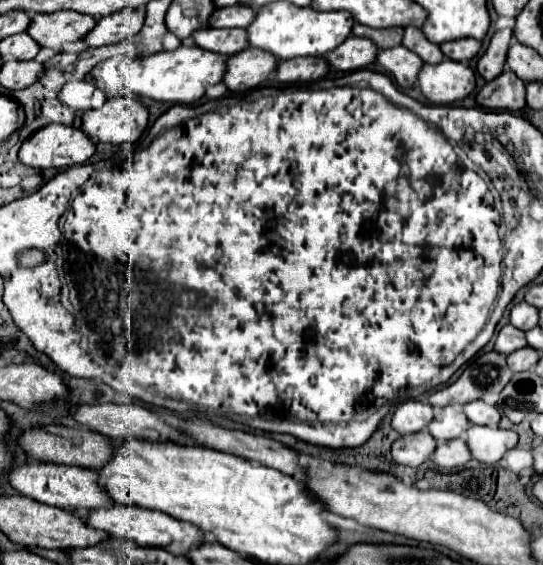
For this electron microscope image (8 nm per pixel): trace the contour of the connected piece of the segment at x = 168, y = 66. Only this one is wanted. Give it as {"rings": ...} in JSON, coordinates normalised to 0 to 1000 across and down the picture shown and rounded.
{"rings":[[[333,80],[322,90],[293,90],[274,101],[215,97],[186,108],[168,126],[168,143],[182,154],[197,175],[204,172],[271,172],[300,182],[352,186],[378,165],[378,150],[396,150],[414,129],[414,97],[378,90],[355,80]]]}

